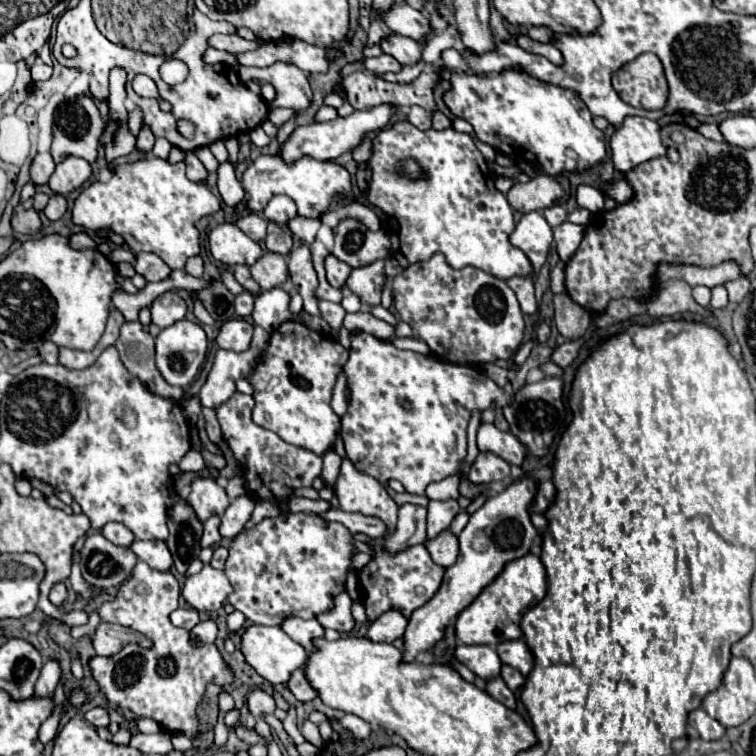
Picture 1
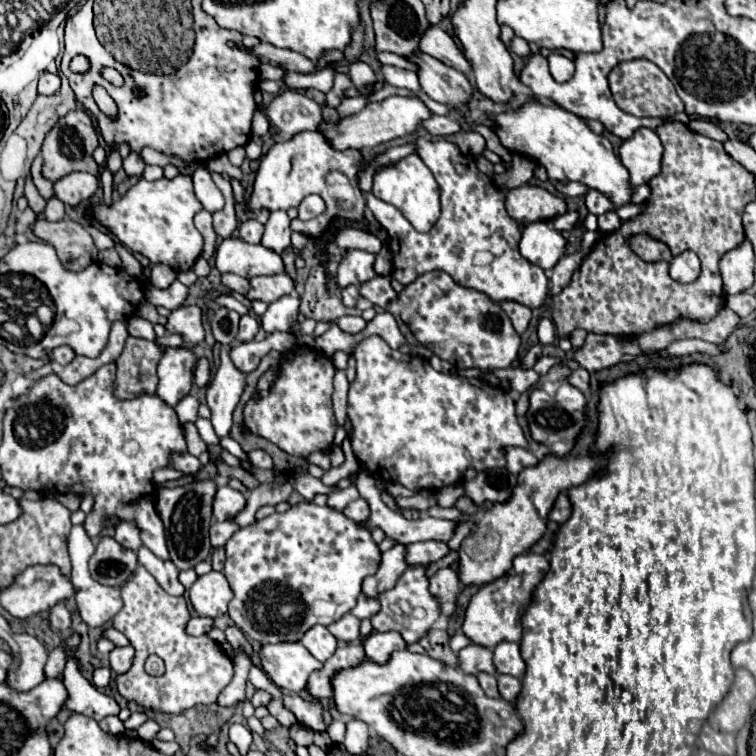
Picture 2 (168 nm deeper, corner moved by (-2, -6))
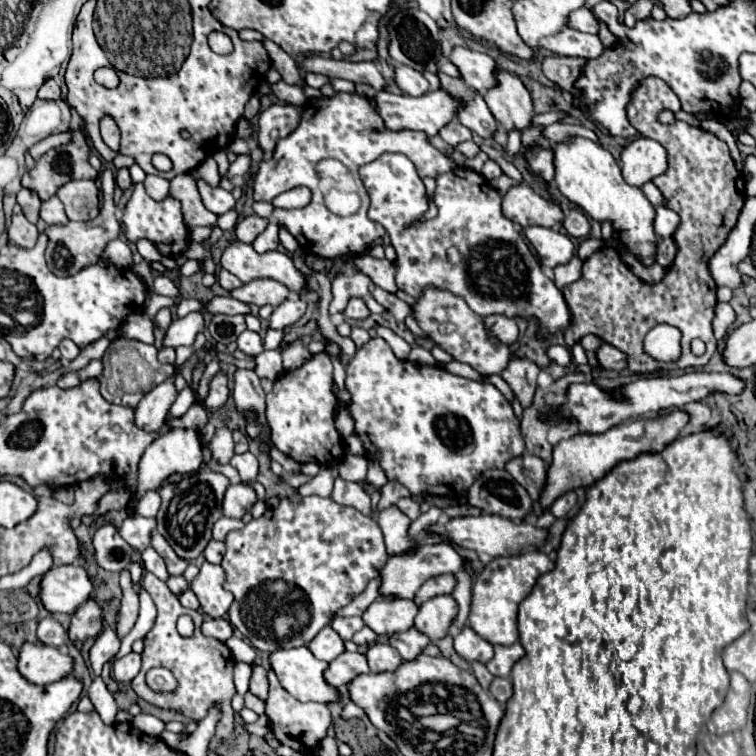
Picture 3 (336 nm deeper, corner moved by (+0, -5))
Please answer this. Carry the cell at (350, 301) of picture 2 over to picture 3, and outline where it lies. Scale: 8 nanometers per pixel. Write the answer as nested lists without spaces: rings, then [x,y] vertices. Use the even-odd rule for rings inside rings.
[[[350,299],[348,307],[344,309],[344,315],[346,315],[348,319],[364,319],[364,317],[370,315],[370,311],[368,311],[368,307],[364,305],[362,299]]]

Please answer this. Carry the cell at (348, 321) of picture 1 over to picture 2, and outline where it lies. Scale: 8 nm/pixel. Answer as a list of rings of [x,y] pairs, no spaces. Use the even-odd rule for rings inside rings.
[[[344,316],[338,320],[338,326],[342,332],[348,332],[348,334],[358,334],[364,330],[366,326],[366,320],[360,318],[360,316]]]

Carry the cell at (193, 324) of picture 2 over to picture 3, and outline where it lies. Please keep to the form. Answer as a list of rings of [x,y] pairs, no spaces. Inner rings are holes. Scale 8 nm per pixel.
[[[212,297],[208,303],[204,303],[202,307],[202,313],[212,313],[212,315],[218,315],[218,313],[226,313],[226,315],[246,315],[250,313],[248,305],[234,299],[234,297]]]

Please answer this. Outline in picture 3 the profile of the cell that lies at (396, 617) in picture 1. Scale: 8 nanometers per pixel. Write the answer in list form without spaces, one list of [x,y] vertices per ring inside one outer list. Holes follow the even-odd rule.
[[[376,641],[368,647],[368,665],[372,673],[382,673],[382,671],[394,671],[402,657],[398,655],[398,651],[394,651],[394,647],[390,647],[390,643],[386,641]]]

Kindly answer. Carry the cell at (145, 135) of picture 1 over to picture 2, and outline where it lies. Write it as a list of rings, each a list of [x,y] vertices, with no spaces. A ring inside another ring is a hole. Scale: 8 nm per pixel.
[[[130,152],[128,158],[124,158],[124,172],[126,176],[142,176],[144,170],[144,162],[140,158],[138,152]]]

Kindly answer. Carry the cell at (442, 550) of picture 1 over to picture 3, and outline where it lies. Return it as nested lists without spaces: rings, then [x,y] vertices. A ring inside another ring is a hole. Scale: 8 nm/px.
[[[450,593],[436,595],[420,605],[420,611],[414,619],[414,627],[426,633],[434,641],[448,633],[456,613],[458,613],[458,603]]]

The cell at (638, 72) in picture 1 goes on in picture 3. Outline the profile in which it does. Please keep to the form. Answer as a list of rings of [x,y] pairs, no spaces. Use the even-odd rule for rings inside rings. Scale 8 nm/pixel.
[[[646,77],[642,83],[638,83],[626,107],[628,119],[640,131],[640,135],[658,141],[668,151],[668,169],[664,175],[654,179],[654,185],[664,195],[666,207],[680,215],[680,225],[674,233],[674,243],[678,249],[674,263],[666,269],[662,281],[646,283],[636,277],[626,263],[622,263],[620,253],[614,247],[604,245],[584,261],[582,277],[562,289],[570,309],[570,327],[564,329],[564,345],[572,347],[584,335],[592,333],[604,343],[618,347],[628,357],[628,369],[632,373],[702,367],[716,353],[718,343],[712,333],[712,319],[718,303],[718,287],[710,277],[708,263],[716,255],[718,247],[726,243],[746,201],[746,181],[736,169],[728,145],[722,139],[682,121],[680,125],[658,123],[660,111],[676,111],[678,107],[681,107],[681,103],[677,95],[670,87],[666,87],[666,83],[662,83],[662,79],[654,77]],[[658,323],[668,323],[680,329],[680,359],[664,363],[644,351],[644,337]],[[692,339],[702,339],[706,343],[706,353],[702,357],[692,353]]]

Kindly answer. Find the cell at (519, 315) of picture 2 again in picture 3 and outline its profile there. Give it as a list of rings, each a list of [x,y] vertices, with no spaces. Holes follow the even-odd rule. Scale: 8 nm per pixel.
[[[488,315],[484,325],[492,329],[492,333],[506,345],[512,345],[518,339],[518,317],[506,315]]]

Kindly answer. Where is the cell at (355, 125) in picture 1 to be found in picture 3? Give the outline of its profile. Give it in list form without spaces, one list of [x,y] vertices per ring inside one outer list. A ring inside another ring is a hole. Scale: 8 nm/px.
[[[378,91],[374,97],[374,105],[378,115],[384,121],[384,127],[390,131],[422,131],[426,135],[436,135],[440,127],[454,119],[458,109],[458,101],[452,99],[446,91],[428,91],[426,95],[412,97],[412,95],[394,95],[390,91]]]

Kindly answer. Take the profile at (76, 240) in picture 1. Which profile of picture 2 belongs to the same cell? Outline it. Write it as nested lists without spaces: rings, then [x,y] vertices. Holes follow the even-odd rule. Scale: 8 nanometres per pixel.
[[[38,218],[34,224],[34,234],[56,248],[56,254],[66,270],[80,272],[98,260],[98,250],[92,236],[82,224],[70,218],[60,222]]]

